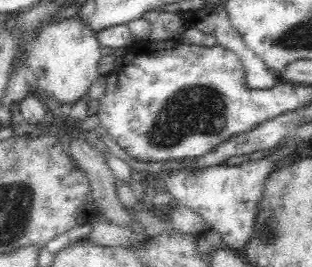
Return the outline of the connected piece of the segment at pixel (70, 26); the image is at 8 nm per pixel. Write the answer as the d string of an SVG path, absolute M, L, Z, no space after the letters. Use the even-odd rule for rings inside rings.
M64 17L48 27L44 27L38 37L34 39L32 45L28 45L28 53L24 63L32 65L36 79L38 79L38 89L54 99L54 103L70 105L84 95L88 95L90 85L100 77L98 65L100 65L100 41L98 33L88 27L88 23L80 17Z

